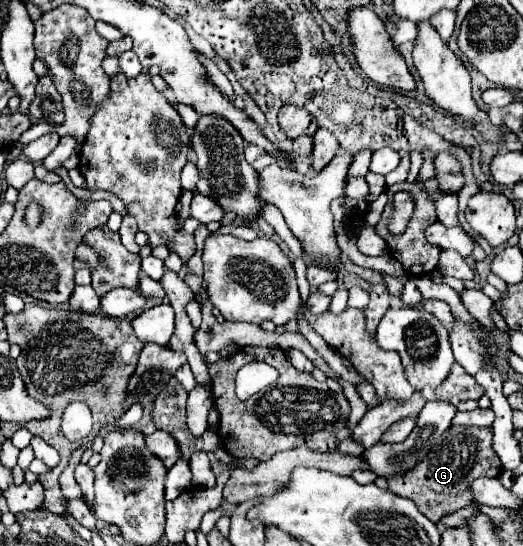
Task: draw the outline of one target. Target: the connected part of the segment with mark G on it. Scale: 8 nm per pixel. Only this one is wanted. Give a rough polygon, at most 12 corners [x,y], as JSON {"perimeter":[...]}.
{"perimeter":[[450,426],[388,488],[440,520],[502,464],[492,428]]}

